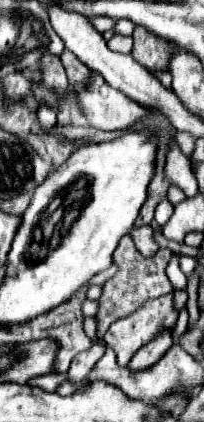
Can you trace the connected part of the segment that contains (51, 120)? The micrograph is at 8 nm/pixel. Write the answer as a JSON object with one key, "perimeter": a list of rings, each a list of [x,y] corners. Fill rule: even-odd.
{"perimeter":[[[42,102],[38,106],[38,120],[40,120],[42,128],[50,128],[52,124],[56,124],[56,108],[46,104],[46,102]]]}

